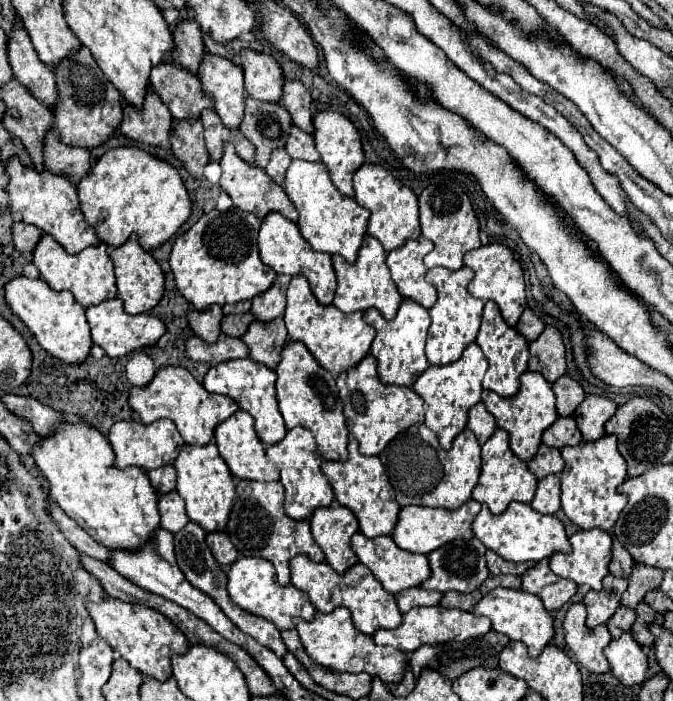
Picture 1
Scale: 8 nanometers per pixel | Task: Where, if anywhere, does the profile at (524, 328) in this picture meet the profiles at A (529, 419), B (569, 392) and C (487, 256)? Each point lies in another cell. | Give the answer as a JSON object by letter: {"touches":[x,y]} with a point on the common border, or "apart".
{"A":"apart","B":"apart","C":{"touches":[519,316]}}

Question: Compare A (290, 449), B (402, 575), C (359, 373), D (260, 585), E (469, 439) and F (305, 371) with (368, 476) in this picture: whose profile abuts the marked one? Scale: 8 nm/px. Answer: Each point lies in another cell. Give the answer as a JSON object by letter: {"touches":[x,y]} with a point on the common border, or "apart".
{"A":{"touches":[327,481]},"B":{"touches":[372,537]},"C":{"touches":[358,448]},"D":"apart","E":{"touches":[389,481]},"F":{"touches":[340,460]}}

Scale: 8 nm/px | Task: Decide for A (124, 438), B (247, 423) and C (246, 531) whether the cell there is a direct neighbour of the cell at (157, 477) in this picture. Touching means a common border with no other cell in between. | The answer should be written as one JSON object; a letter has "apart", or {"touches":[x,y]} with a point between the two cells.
{"A":{"touches":[160,467]},"B":"apart","C":"apart"}

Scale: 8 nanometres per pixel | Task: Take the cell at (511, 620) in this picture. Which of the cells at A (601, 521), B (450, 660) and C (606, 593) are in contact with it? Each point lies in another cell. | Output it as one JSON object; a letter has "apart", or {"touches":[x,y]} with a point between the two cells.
{"A":"apart","B":{"touches":[502,633]},"C":"apart"}

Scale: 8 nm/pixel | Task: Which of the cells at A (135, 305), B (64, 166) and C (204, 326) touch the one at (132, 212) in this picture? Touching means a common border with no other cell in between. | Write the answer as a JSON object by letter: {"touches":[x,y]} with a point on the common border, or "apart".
{"A":{"touches":[138,242]},"B":{"touches":[85,174]},"C":"apart"}

